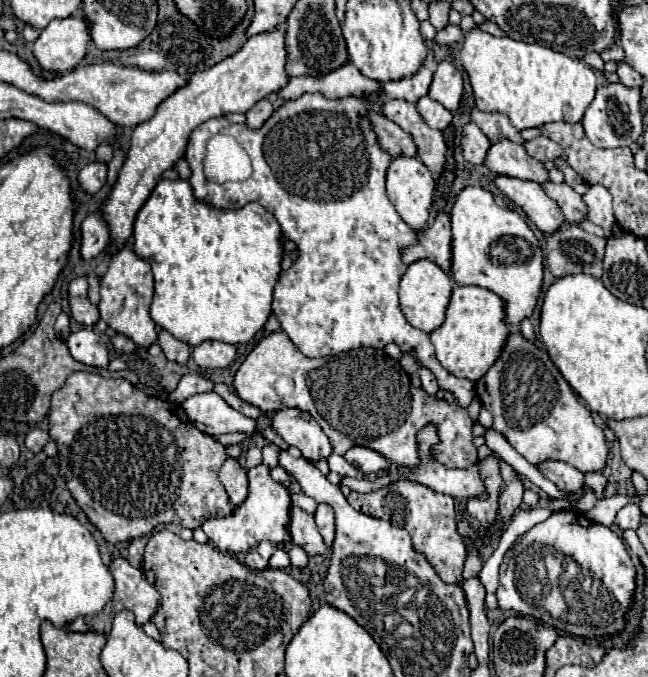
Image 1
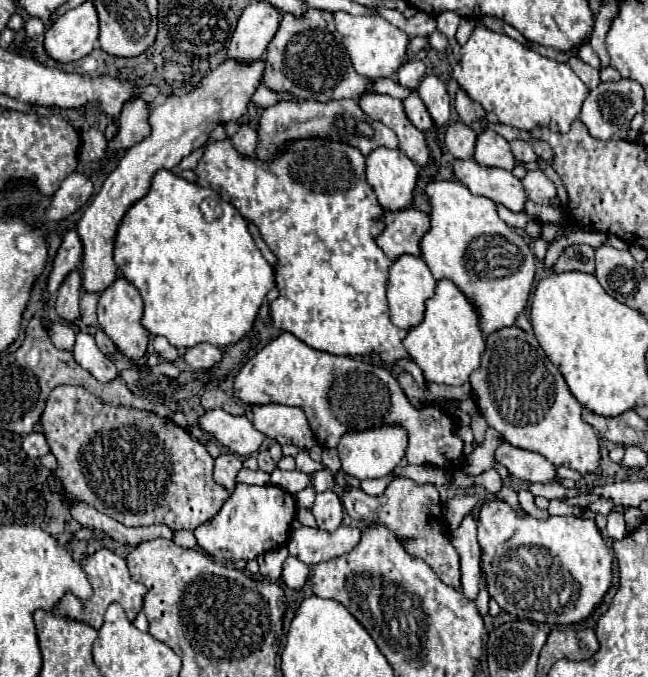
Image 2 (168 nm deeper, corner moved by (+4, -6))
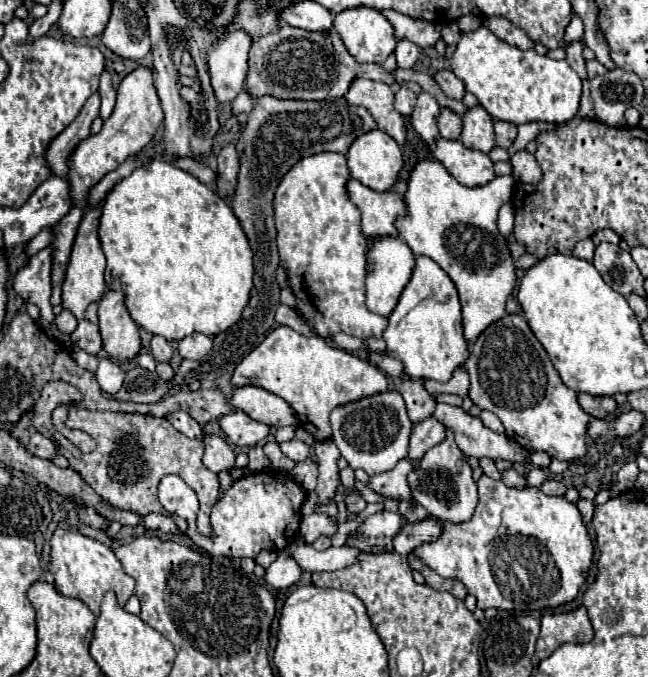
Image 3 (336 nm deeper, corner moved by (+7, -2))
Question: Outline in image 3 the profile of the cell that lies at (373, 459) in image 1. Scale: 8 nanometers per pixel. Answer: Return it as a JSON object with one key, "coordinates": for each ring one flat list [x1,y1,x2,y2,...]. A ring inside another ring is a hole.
{"coordinates":[[396,392,374,394,352,404,344,404,332,410,332,440,336,442,340,454,346,458,350,468,362,468,368,476,392,470,408,454,408,438,412,432,412,422,406,414,404,398]]}

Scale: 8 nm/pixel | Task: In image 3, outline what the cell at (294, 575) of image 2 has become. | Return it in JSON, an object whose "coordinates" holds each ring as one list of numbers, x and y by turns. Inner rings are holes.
{"coordinates":[[280,550,278,558,266,568,266,582,278,590,282,588,290,588,292,584,296,584,302,576,300,566,296,566,296,560,292,558,292,554,288,554,288,550]]}

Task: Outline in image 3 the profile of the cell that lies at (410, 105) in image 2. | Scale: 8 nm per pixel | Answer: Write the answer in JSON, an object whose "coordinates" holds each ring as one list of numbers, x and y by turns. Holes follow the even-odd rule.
{"coordinates":[[400,88,396,90,396,100,394,100,394,108,402,114,402,116,410,116,412,110,416,106,416,94,410,92,408,88]]}

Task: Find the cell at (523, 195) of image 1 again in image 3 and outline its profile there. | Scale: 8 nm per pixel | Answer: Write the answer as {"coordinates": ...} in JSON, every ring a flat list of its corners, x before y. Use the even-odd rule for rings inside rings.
{"coordinates":[[438,140,436,148,438,162,464,186,478,188,496,178,494,162,488,154,466,148,460,140]]}

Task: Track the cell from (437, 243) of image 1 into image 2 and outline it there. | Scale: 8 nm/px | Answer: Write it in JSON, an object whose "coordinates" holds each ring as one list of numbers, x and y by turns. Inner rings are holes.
{"coordinates":[[405,208,399,212,383,210,383,230,375,238,377,246,389,256,389,260,401,254,419,256,419,238,427,232,427,214,417,208]]}

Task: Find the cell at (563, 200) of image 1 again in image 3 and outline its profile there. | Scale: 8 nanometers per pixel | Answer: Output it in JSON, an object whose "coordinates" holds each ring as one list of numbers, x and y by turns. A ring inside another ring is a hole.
{"coordinates":[[524,150,516,152,510,158,510,162,512,162,512,168,514,168,512,176,516,178,518,184,536,184,536,182,540,182,542,170,540,170,540,166,538,166,538,162,534,160,532,154,528,154]]}

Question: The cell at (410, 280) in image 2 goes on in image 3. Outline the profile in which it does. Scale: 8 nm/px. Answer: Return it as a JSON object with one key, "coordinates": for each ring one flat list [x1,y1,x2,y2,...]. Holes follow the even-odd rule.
{"coordinates":[[386,236,370,240,366,276,366,306,370,312,380,316,392,314,392,306,396,306,396,298,400,298,400,290,404,290,408,278,412,278,412,266,416,266,416,256,402,238]]}

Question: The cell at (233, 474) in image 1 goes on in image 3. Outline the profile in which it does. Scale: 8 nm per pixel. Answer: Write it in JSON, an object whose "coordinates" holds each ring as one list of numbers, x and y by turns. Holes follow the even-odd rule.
{"coordinates":[[206,434,204,436,204,466,212,472,230,472,234,468,234,450,232,446,220,438,220,436,212,436,212,434]]}

